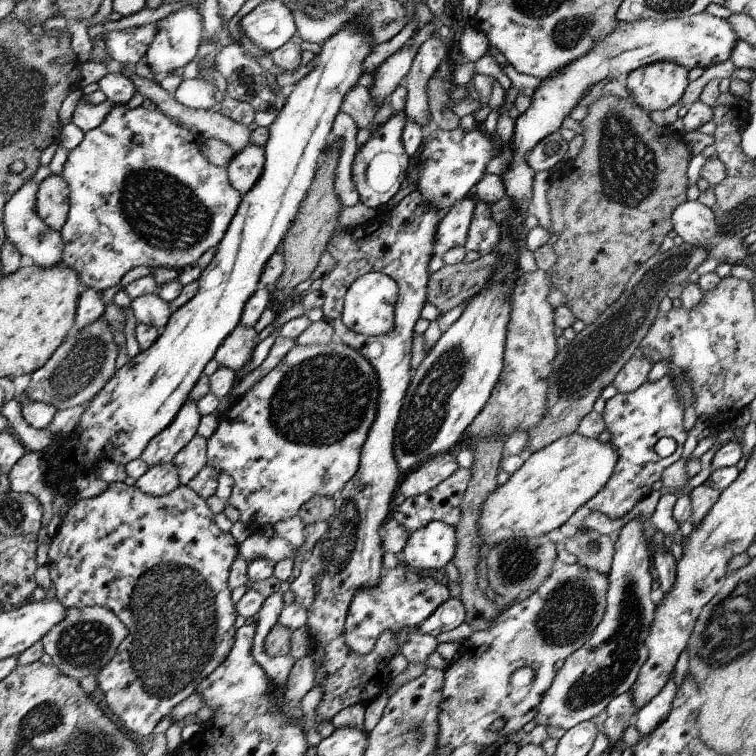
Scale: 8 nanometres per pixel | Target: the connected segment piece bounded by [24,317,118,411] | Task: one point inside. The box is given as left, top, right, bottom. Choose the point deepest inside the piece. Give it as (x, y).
(81, 367)

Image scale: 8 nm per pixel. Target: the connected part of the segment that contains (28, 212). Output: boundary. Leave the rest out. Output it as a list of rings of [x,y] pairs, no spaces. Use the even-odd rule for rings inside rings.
[[[34,176],[22,184],[4,204],[4,231],[8,240],[14,245],[21,256],[30,256],[32,262],[40,268],[50,268],[54,264],[61,264],[62,236],[58,230],[52,230],[44,226],[36,212],[35,198],[38,192],[38,184],[33,181]]]

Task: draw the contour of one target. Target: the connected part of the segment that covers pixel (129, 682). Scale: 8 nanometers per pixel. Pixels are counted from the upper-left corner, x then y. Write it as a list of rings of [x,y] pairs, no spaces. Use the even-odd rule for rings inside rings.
[[[122,482],[109,483],[108,488],[98,496],[76,500],[75,504],[62,517],[58,532],[51,539],[46,566],[54,584],[54,590],[56,590],[55,598],[58,598],[66,608],[78,609],[97,605],[111,609],[118,616],[120,622],[128,628],[128,636],[118,646],[118,652],[98,674],[97,686],[104,692],[104,700],[110,710],[124,722],[124,726],[128,730],[140,736],[152,734],[154,726],[164,716],[168,716],[176,704],[186,700],[198,688],[200,682],[204,681],[204,678],[210,676],[218,666],[223,665],[227,661],[228,654],[231,653],[234,632],[236,632],[234,620],[236,620],[237,611],[234,610],[234,604],[230,600],[228,582],[230,581],[231,566],[234,564],[236,556],[239,555],[239,544],[228,531],[220,530],[216,525],[215,512],[208,507],[206,500],[187,485],[179,485],[174,492],[170,492],[166,496],[150,496],[150,494],[144,494],[138,487],[127,486]]]

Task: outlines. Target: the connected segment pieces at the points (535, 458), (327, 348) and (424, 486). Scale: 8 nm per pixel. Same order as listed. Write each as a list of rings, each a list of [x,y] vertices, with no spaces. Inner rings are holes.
[[[577,432],[552,442],[549,446],[532,453],[529,458],[525,459],[524,464],[508,478],[508,482],[501,486],[498,485],[498,488],[492,494],[488,494],[488,498],[482,504],[478,534],[482,536],[483,557],[476,566],[478,588],[486,593],[489,587],[488,570],[484,557],[492,546],[496,546],[504,540],[512,540],[512,538],[540,538],[540,536],[560,528],[578,508],[594,498],[608,484],[616,464],[618,464],[618,452],[612,446],[612,442],[604,444],[598,439],[587,438]]]
[[[333,340],[328,345],[294,346],[284,359],[274,370],[268,372],[252,390],[248,390],[242,398],[234,399],[227,410],[218,415],[220,424],[216,432],[207,440],[207,465],[218,471],[225,472],[234,479],[232,494],[227,500],[227,504],[238,510],[240,520],[251,529],[252,533],[261,532],[263,527],[293,518],[298,515],[299,510],[317,495],[333,497],[342,491],[348,482],[354,478],[354,474],[360,468],[360,456],[362,456],[362,446],[368,438],[370,426],[376,420],[378,414],[378,400],[380,396],[380,386],[378,386],[378,374],[372,364],[360,355],[354,348],[343,344],[341,341]]]
[[[450,452],[438,454],[412,470],[410,474],[405,474],[399,484],[398,493],[405,498],[426,494],[428,490],[434,490],[438,484],[454,475],[458,468],[457,459]]]

